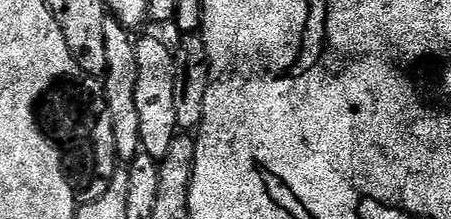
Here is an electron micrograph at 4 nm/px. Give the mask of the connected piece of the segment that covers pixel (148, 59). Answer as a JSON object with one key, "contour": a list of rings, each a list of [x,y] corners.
{"contour":[[[138,38],[136,42],[136,112],[140,112],[142,150],[156,159],[163,159],[180,131],[178,129],[178,68],[176,54],[158,38]]]}

